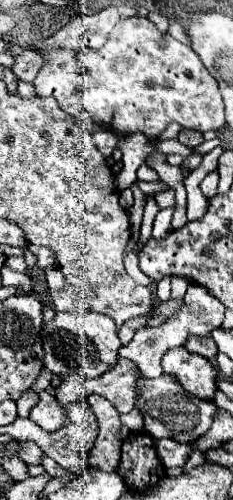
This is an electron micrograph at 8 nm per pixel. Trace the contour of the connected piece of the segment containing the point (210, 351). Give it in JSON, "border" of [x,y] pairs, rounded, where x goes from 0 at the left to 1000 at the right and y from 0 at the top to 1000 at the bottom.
{"border":[[[811,674],[811,682],[794,682],[785,694],[811,698],[811,706],[845,706],[897,718],[923,718],[931,710],[931,690],[923,682],[906,682],[906,674]]]}

